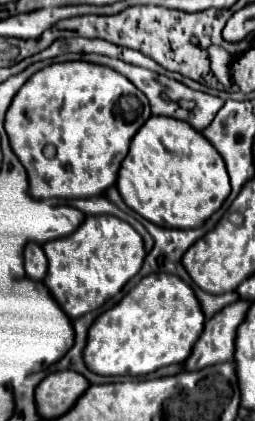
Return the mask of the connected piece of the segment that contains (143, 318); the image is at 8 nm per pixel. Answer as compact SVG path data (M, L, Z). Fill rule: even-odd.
M154 274L140 280L136 288L138 292L128 292L114 308L100 314L88 330L86 348L82 352L84 364L88 370L100 376L146 376L156 372L158 368L170 364L182 364L194 346L194 340L202 334L204 328L204 314L200 304L188 284L184 284L178 276L170 274Z

